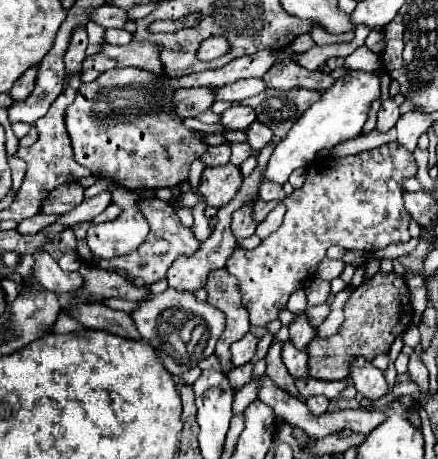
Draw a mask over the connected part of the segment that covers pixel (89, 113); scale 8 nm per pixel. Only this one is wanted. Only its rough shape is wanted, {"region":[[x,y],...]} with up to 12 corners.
{"region":[[275,51],[179,79],[135,67],[81,85],[75,161],[129,191],[175,187],[207,151],[173,93],[261,77]]}

